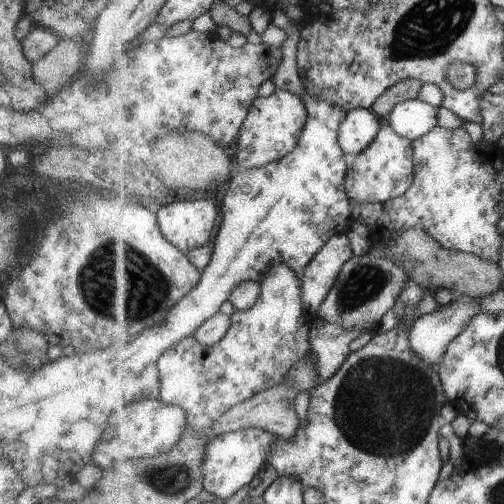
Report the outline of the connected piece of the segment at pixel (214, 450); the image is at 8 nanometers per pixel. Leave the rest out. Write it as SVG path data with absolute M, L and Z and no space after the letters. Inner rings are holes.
M241 429L216 436L209 444L204 460L204 489L221 499L238 498L247 484L260 476L260 470L267 465L268 454L277 435L263 429Z

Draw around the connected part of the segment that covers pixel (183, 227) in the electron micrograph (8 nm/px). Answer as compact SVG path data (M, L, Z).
M189 196L184 201L175 201L169 205L156 207L160 229L174 245L177 245L177 248L184 253L189 253L194 248L203 246L211 240L215 226L217 226L217 216L219 216L217 201L218 199L203 198L197 200L194 196Z

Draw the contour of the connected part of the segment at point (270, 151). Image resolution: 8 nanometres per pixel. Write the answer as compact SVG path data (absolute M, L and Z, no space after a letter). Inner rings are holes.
M277 89L275 94L258 98L249 109L248 118L241 127L234 144L234 158L240 169L263 167L278 161L297 148L308 123L309 113L304 100L296 94Z

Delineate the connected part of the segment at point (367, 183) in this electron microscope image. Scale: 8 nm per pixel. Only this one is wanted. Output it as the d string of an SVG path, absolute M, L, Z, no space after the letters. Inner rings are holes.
M384 122L376 139L359 155L350 157L350 169L346 176L346 191L349 198L362 203L384 203L405 194L414 181L413 153L413 141L401 136L391 125Z

